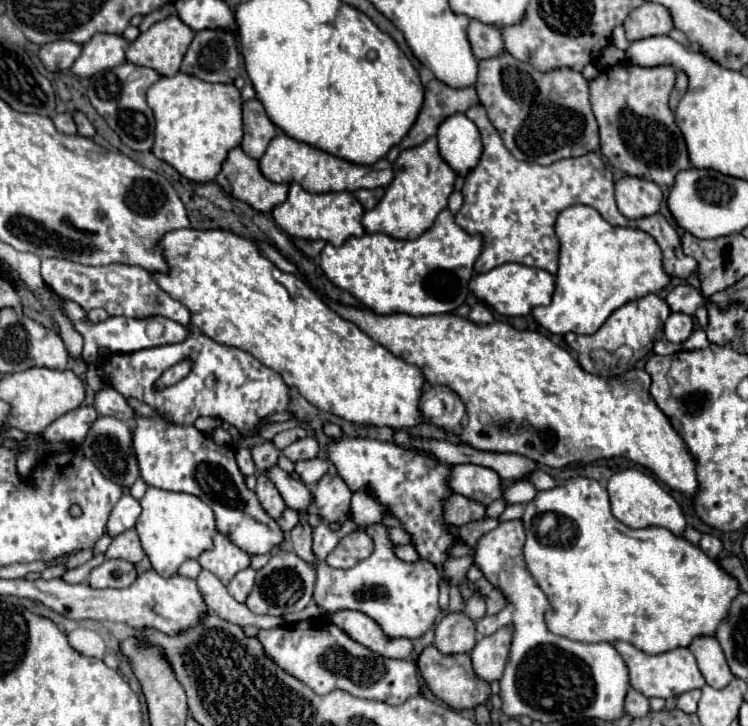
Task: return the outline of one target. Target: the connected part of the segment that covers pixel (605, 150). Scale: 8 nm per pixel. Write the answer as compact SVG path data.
M622 62L590 82L590 102L600 126L600 154L624 174L652 180L658 186L672 186L676 174L690 168L682 132L668 108L674 78L676 72L670 66L642 68Z

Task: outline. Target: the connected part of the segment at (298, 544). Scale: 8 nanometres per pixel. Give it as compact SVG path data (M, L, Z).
M298 524L294 530L288 532L288 548L298 552L302 560L310 560L314 564L314 552L310 552L310 536L312 528L308 524Z

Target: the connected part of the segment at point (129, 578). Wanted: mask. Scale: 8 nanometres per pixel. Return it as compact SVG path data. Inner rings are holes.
M106 560L90 572L92 588L126 588L136 580L134 564L126 560Z

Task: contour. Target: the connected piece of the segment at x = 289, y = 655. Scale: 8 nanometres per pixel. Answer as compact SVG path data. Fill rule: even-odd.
M302 620L274 630L260 630L258 640L266 654L288 674L296 676L316 694L332 690L350 692L356 698L386 702L390 706L404 704L410 696L420 694L416 666L410 660L390 660L366 646L354 642L342 628L326 620Z

